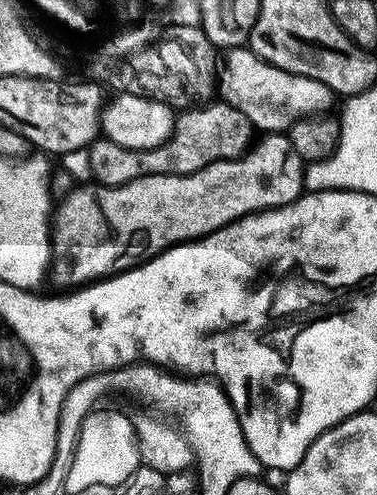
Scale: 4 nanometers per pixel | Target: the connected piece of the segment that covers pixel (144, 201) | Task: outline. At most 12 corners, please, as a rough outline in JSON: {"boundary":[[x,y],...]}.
{"boundary":[[288,135],[235,160],[77,186],[52,275],[84,286],[302,195]]}

